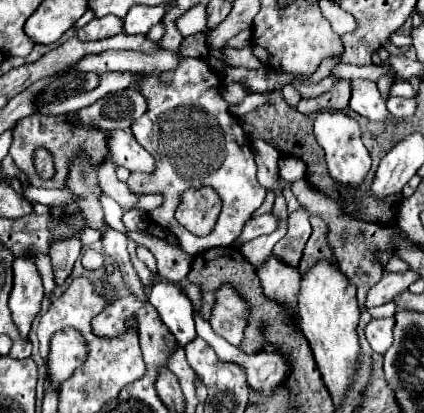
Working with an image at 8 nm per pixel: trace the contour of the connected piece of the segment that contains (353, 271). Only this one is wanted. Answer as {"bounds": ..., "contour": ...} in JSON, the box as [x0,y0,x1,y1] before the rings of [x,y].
{"bounds":[291,178,393,304],"contour":[[[299,178],[291,186],[291,190],[296,196],[298,202],[301,202],[302,206],[307,208],[309,214],[315,214],[315,216],[321,216],[329,228],[327,232],[327,242],[333,250],[333,256],[339,264],[339,268],[343,270],[343,274],[347,274],[347,278],[357,286],[357,298],[359,302],[363,304],[365,300],[365,294],[369,292],[369,288],[373,284],[377,284],[383,276],[383,270],[381,270],[381,264],[377,262],[377,250],[391,250],[389,246],[389,238],[393,238],[393,228],[389,226],[379,226],[379,224],[365,224],[365,222],[359,222],[355,224],[355,220],[351,218],[345,218],[341,216],[339,212],[339,204],[333,202],[333,198],[321,194],[319,190],[313,190],[313,186],[309,186],[309,182],[305,178]]]}

